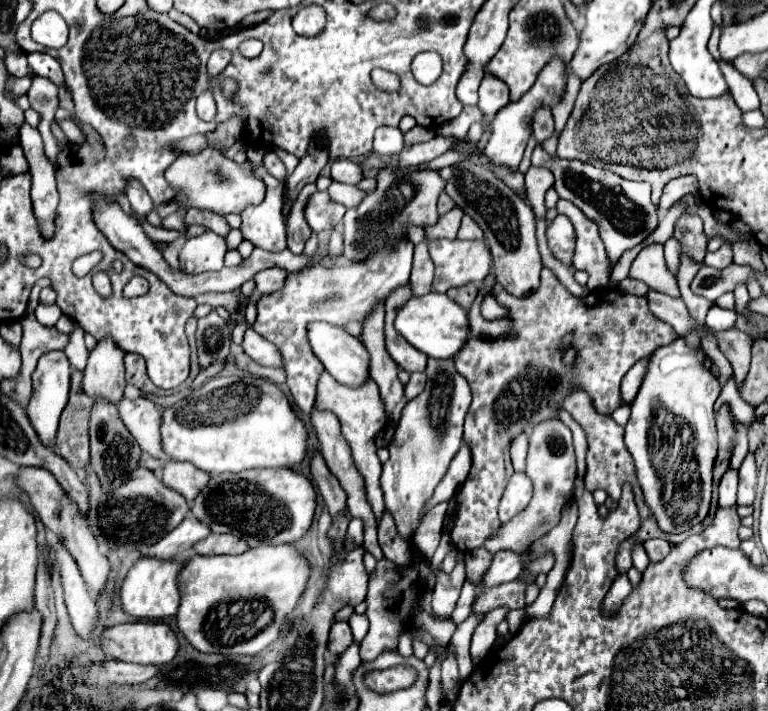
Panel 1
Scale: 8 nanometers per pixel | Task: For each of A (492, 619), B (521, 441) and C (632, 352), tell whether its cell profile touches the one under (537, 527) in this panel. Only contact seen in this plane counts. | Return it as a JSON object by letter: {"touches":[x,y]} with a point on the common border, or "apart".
{"A":"apart","B":{"touches":[527,452]},"C":{"touches":[542,421]}}

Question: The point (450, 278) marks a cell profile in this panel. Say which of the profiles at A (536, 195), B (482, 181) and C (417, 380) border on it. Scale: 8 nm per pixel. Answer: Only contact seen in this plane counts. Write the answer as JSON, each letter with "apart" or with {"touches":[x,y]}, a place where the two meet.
{"A":"apart","B":{"touches":[490,254]},"C":"apart"}

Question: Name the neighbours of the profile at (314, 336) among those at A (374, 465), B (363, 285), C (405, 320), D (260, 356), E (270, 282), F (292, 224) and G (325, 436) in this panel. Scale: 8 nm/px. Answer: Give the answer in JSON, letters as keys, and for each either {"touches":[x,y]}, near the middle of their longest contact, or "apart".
{"A":{"touches":[344,383]},"B":{"touches":[308,341]},"C":"apart","D":"apart","E":"apart","F":"apart","G":"apart"}

